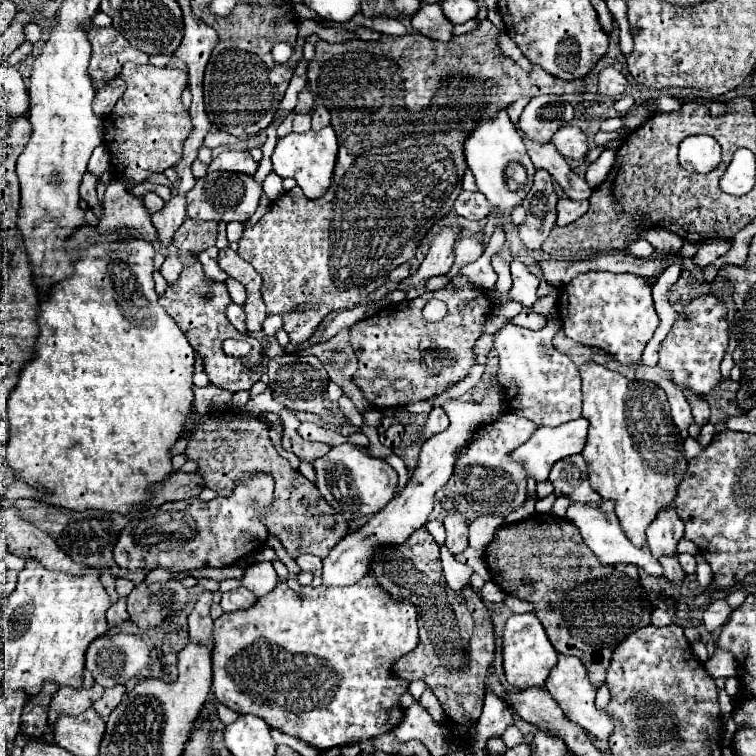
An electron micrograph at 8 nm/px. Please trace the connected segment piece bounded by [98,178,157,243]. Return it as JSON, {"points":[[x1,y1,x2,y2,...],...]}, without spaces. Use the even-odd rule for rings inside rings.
{"points":[[120,178,110,181,102,201,102,205,106,207,102,211,102,219,98,225,102,231,116,227,133,227,138,230,142,239,153,243,154,239,157,239,157,232,150,221,150,213,142,197,126,193,128,183,129,180]]}

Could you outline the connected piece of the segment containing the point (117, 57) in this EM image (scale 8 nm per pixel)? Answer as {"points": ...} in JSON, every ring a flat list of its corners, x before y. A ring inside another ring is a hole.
{"points":[[88,27,88,39,92,43,92,59,88,73,92,79,110,81,118,77,126,61,148,63,148,55,134,49,114,27]]}

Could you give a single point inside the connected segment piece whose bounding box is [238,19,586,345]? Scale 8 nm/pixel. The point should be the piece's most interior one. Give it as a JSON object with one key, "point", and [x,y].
{"point":[424,102]}

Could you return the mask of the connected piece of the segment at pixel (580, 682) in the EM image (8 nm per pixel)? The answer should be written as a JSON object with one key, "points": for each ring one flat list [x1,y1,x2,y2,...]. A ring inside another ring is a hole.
{"points":[[560,655,560,661,558,665,550,671,548,679,546,679,546,689,550,691,550,695,556,699,556,703,562,707,564,715,580,725,584,731,588,731,590,735,594,735,598,741,608,741,608,737,612,735,614,731,614,719,608,711,604,709,598,709,594,705,594,699,596,699,596,687,590,683,588,679,588,671,586,667,580,663,580,659,576,657,564,657]]}

